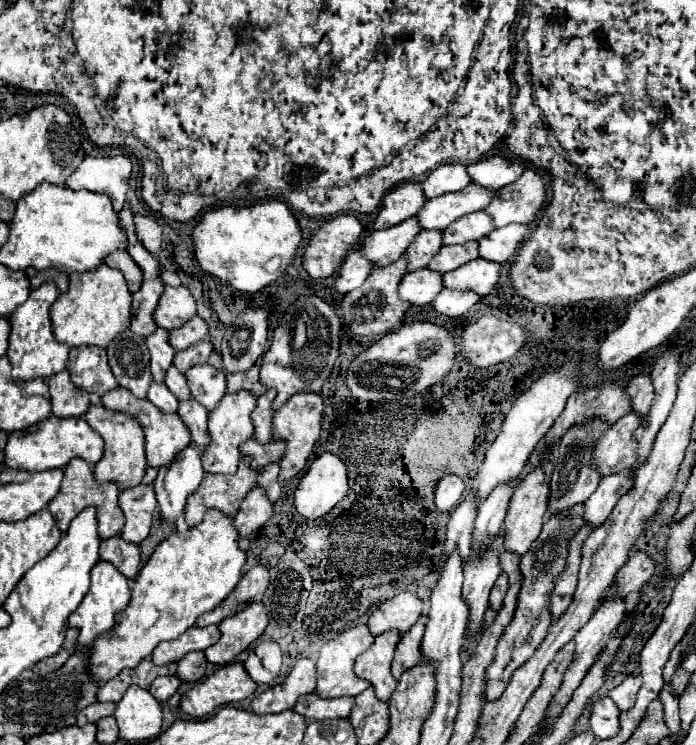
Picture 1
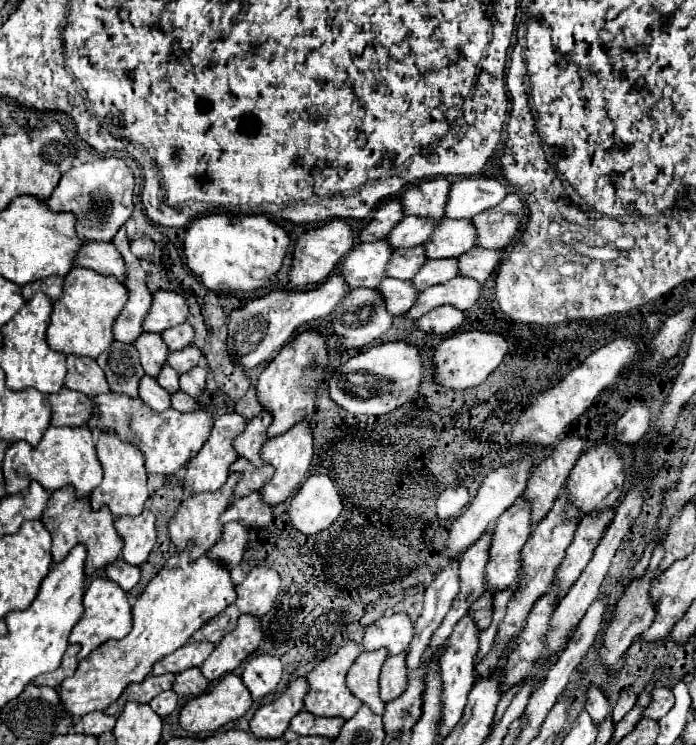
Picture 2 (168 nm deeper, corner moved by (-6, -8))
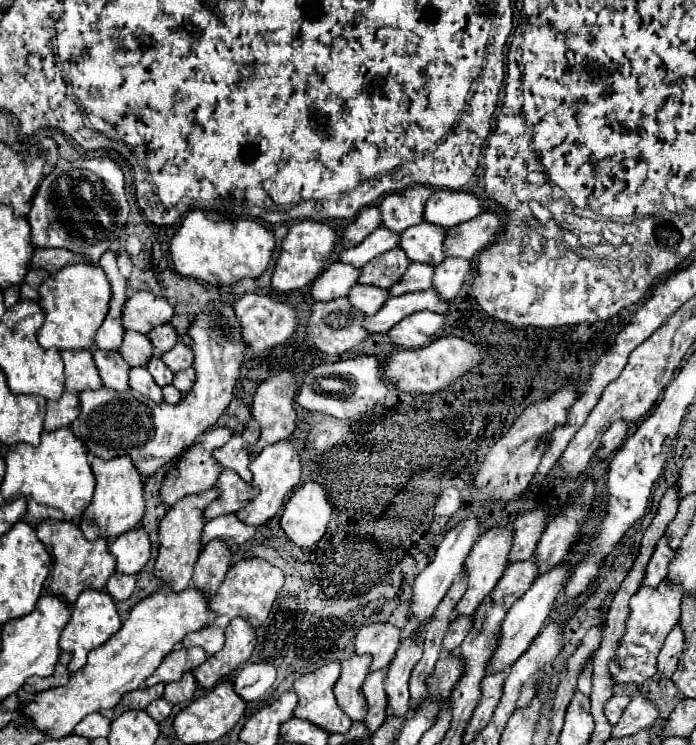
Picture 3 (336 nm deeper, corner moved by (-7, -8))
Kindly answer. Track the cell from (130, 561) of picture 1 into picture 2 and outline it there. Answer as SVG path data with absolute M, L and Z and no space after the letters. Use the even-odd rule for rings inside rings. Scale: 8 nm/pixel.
M122 558L114 560L112 564L108 564L104 568L104 574L114 580L116 584L120 584L126 592L130 592L138 580L140 580L140 568L138 566L132 566L132 564L126 564Z

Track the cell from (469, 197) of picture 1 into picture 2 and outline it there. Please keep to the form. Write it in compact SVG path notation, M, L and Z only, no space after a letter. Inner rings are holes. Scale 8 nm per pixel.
M406 216L390 234L388 240L394 248L410 248L430 240L430 232L438 228L438 220L422 220L418 216Z

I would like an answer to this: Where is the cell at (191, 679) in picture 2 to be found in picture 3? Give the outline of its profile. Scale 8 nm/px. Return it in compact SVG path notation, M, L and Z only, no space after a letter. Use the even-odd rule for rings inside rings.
M185 672L179 682L171 682L165 686L163 698L169 704L179 704L179 702L189 702L197 690L197 682L191 672Z

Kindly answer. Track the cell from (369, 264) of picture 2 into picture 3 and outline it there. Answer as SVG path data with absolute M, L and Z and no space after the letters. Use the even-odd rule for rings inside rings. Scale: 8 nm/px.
M331 262L325 272L321 272L309 290L309 296L315 302L329 302L341 296L347 296L349 288L353 284L357 284L359 278L359 270L353 268L351 264L339 264L339 262Z

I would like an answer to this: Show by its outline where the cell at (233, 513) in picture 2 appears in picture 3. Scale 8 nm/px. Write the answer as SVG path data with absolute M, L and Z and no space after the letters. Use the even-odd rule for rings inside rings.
M225 514L219 518L209 520L203 526L203 546L209 544L211 540L223 540L227 546L239 546L253 538L257 532L255 526L247 526L237 520L235 514Z

